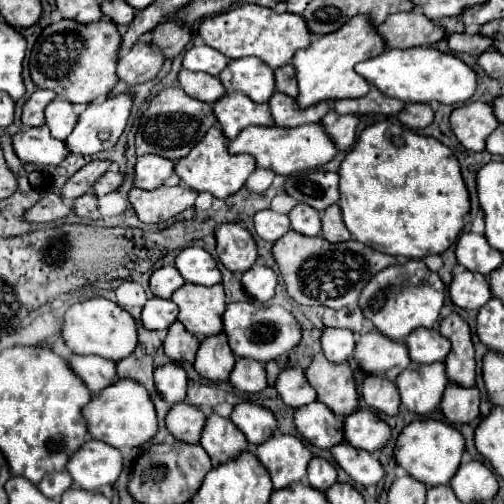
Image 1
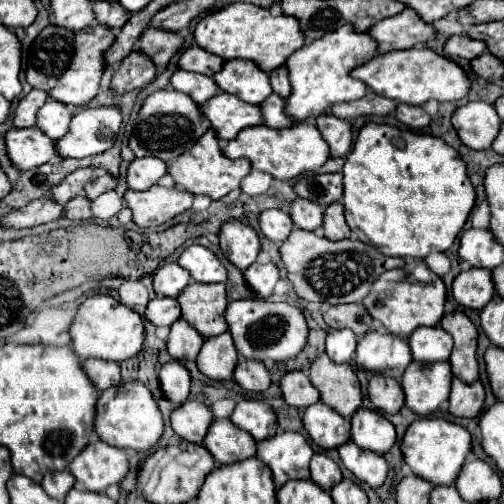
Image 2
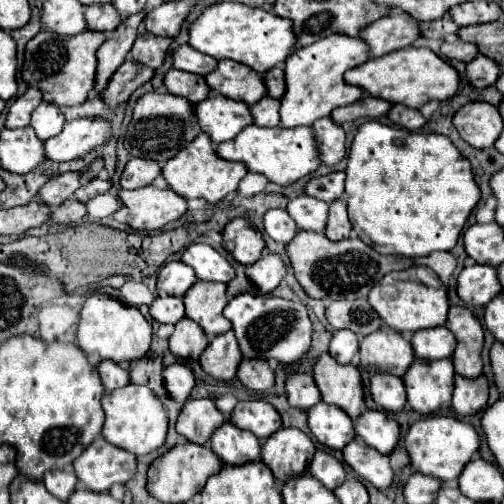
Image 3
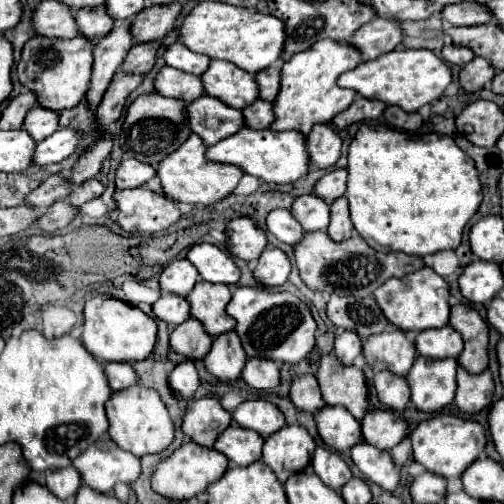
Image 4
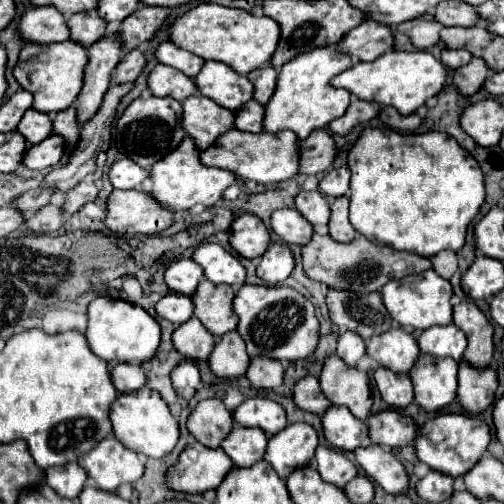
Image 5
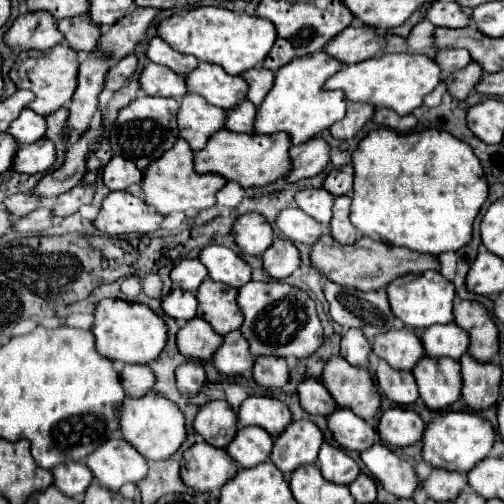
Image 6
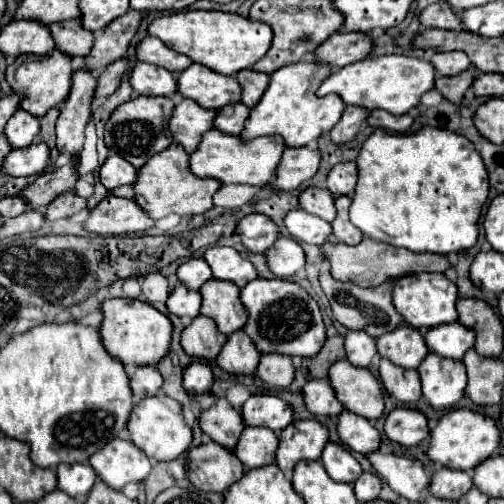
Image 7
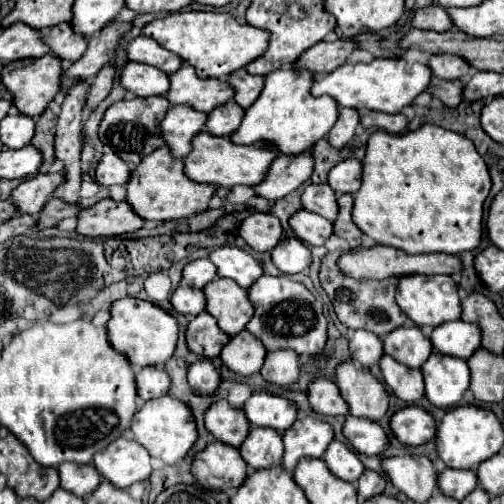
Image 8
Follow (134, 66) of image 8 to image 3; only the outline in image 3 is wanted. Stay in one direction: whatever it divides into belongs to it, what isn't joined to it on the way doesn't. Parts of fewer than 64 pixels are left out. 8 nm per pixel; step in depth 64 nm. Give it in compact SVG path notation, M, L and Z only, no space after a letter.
M174 68L164 74L164 88L168 94L184 96L186 100L192 100L192 104L198 104L210 92L210 88L202 76L174 70Z

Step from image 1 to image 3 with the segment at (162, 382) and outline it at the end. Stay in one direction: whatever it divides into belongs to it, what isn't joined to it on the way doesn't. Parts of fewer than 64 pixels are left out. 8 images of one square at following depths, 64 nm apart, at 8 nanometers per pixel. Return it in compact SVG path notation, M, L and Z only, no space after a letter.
M172 364L164 370L164 382L166 382L166 388L168 388L168 394L178 400L178 402L186 402L194 384L196 384L196 378L194 378L194 372L184 366L184 364Z

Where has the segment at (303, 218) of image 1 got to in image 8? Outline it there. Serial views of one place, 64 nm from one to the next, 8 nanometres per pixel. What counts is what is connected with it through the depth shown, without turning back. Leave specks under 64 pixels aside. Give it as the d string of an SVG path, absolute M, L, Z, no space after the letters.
M308 184L302 194L302 204L306 210L320 214L328 220L336 220L338 214L338 204L336 204L336 194L328 184Z

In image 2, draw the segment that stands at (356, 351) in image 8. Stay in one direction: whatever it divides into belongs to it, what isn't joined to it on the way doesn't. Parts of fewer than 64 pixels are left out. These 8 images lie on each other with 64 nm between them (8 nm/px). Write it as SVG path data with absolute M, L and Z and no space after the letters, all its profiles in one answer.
M330 330L326 338L326 354L338 364L350 362L356 352L356 336L348 330Z

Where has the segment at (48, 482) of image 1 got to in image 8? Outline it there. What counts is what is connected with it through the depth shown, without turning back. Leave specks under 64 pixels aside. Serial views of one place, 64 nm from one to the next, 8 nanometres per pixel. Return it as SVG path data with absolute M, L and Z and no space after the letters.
M60 464L60 486L76 496L88 498L100 484L100 472L94 464Z

